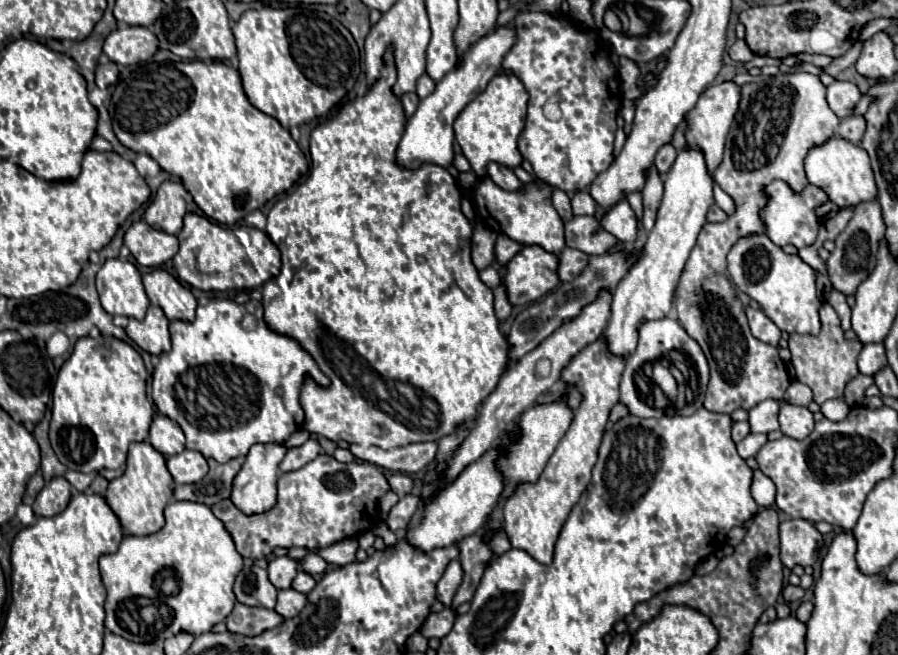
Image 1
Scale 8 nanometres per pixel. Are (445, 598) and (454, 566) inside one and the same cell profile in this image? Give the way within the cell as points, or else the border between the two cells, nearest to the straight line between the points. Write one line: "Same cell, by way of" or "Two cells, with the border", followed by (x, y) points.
Same cell, by way of (453, 582)

